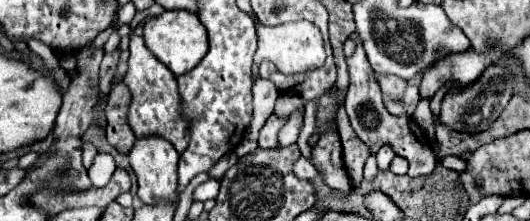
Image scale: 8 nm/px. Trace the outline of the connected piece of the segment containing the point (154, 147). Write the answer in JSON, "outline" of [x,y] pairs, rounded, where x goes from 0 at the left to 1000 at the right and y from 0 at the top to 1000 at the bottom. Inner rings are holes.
{"outline":[[[272,620],[257,629],[253,674],[245,683],[245,756],[257,783],[260,819],[260,891],[272,928],[294,928],[294,919],[332,919],[332,846],[336,846],[336,692],[325,665],[325,647],[306,638],[302,620]]]}

